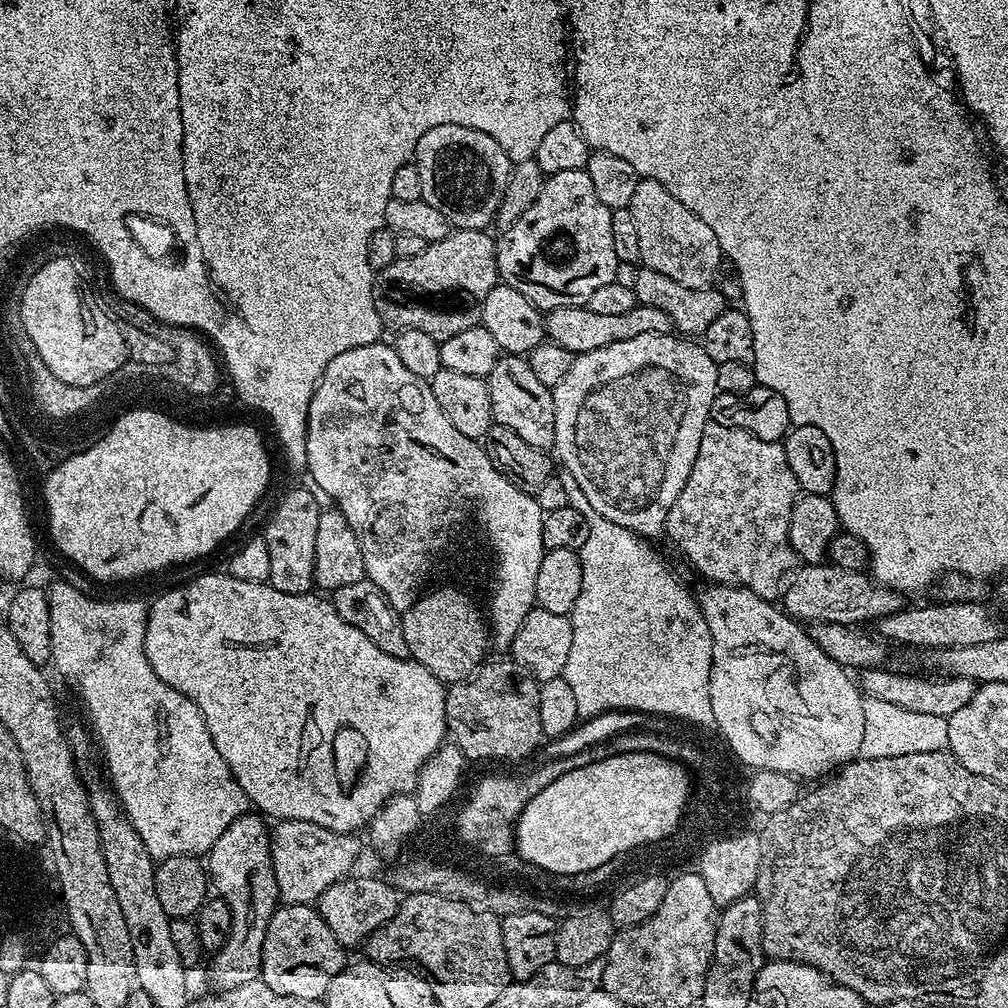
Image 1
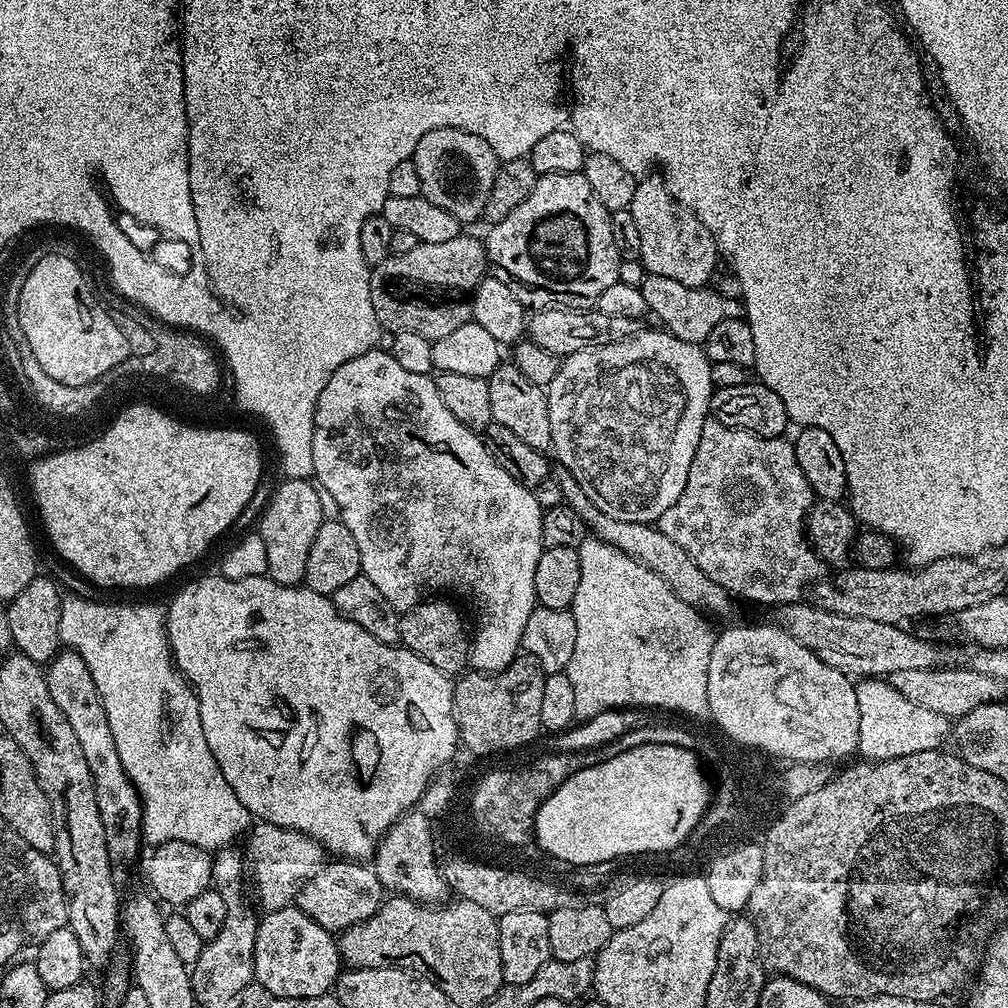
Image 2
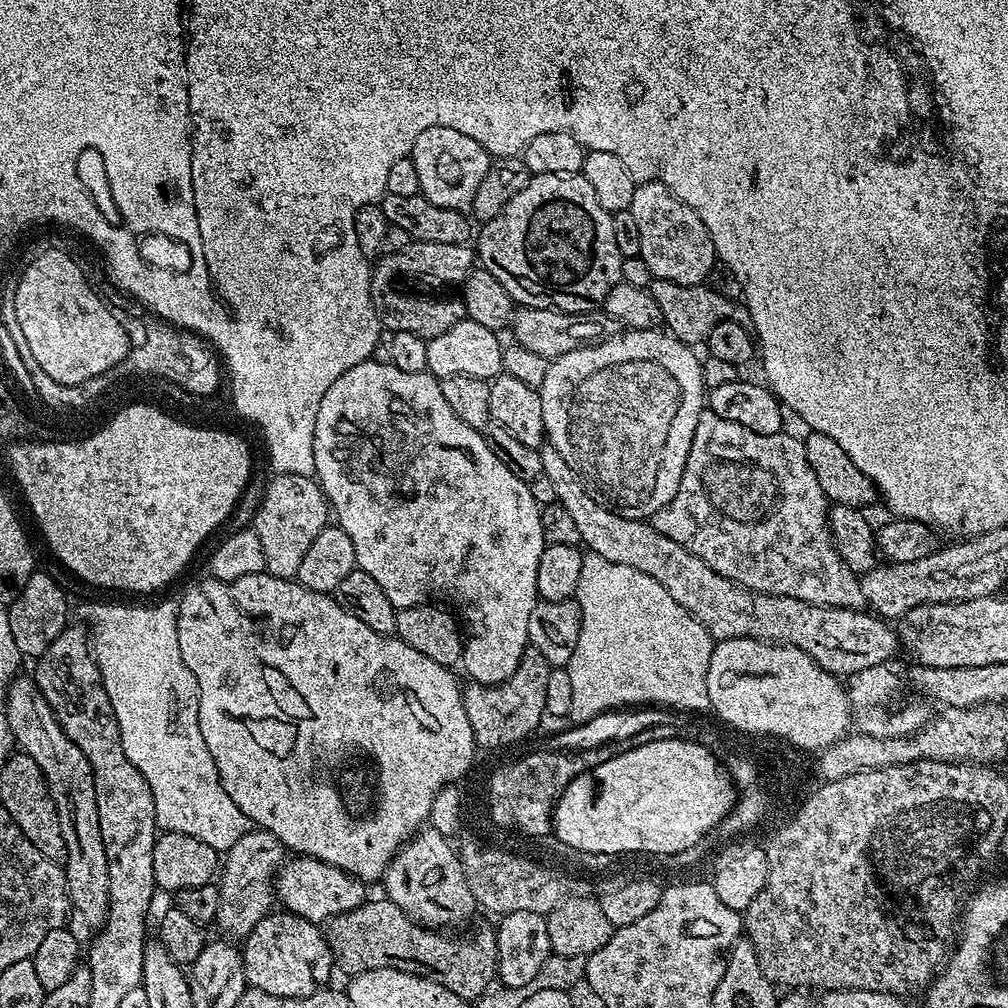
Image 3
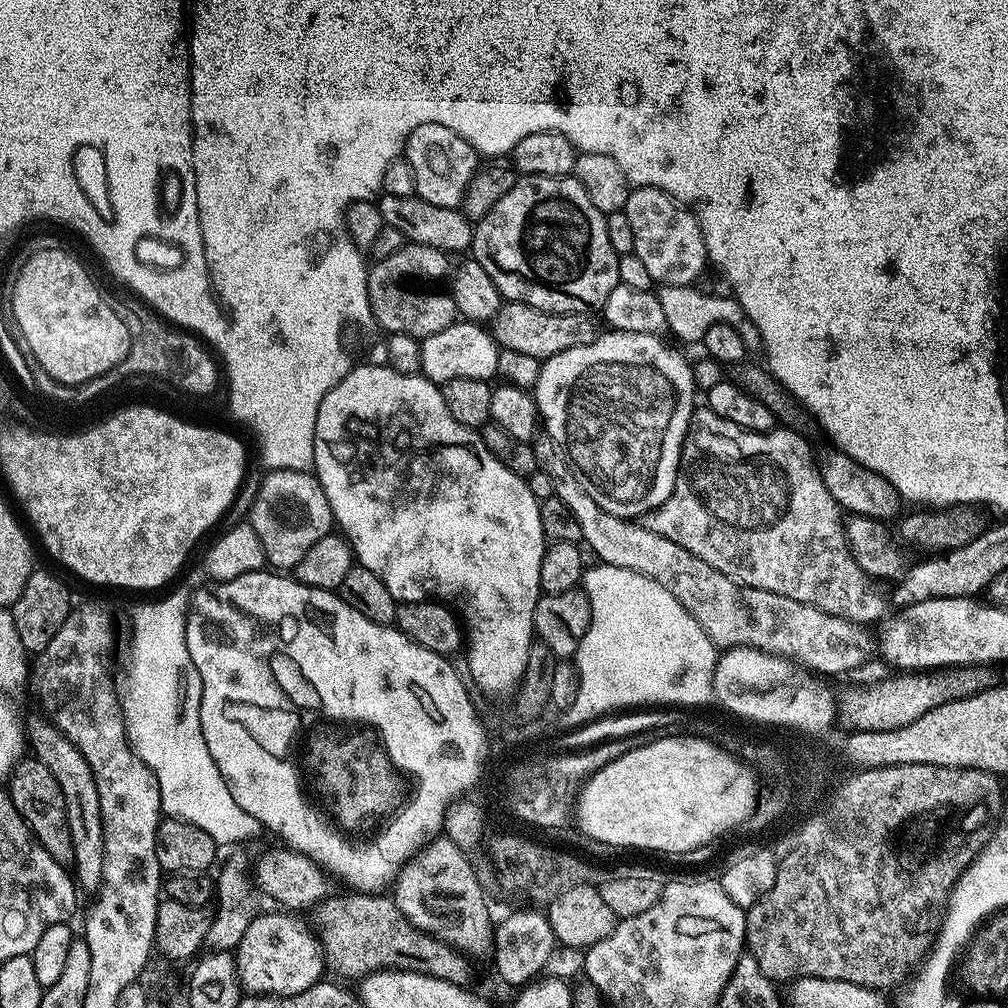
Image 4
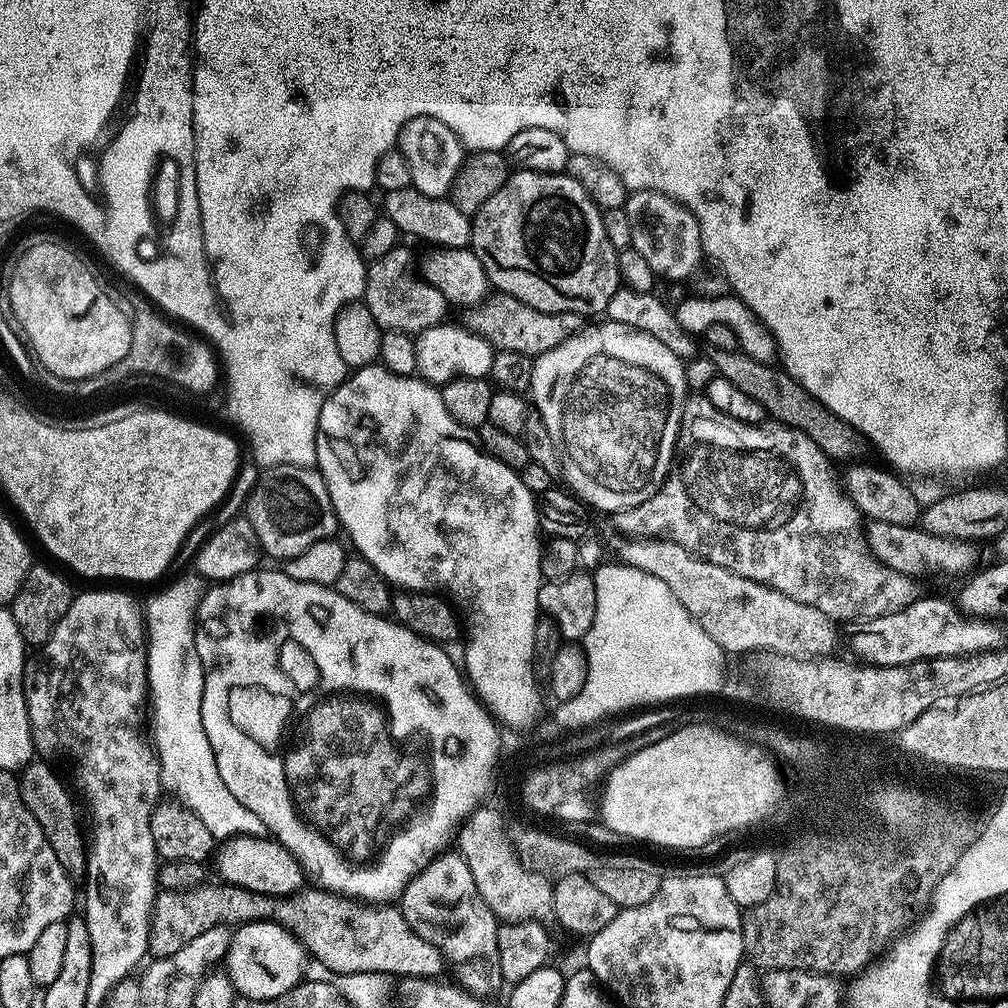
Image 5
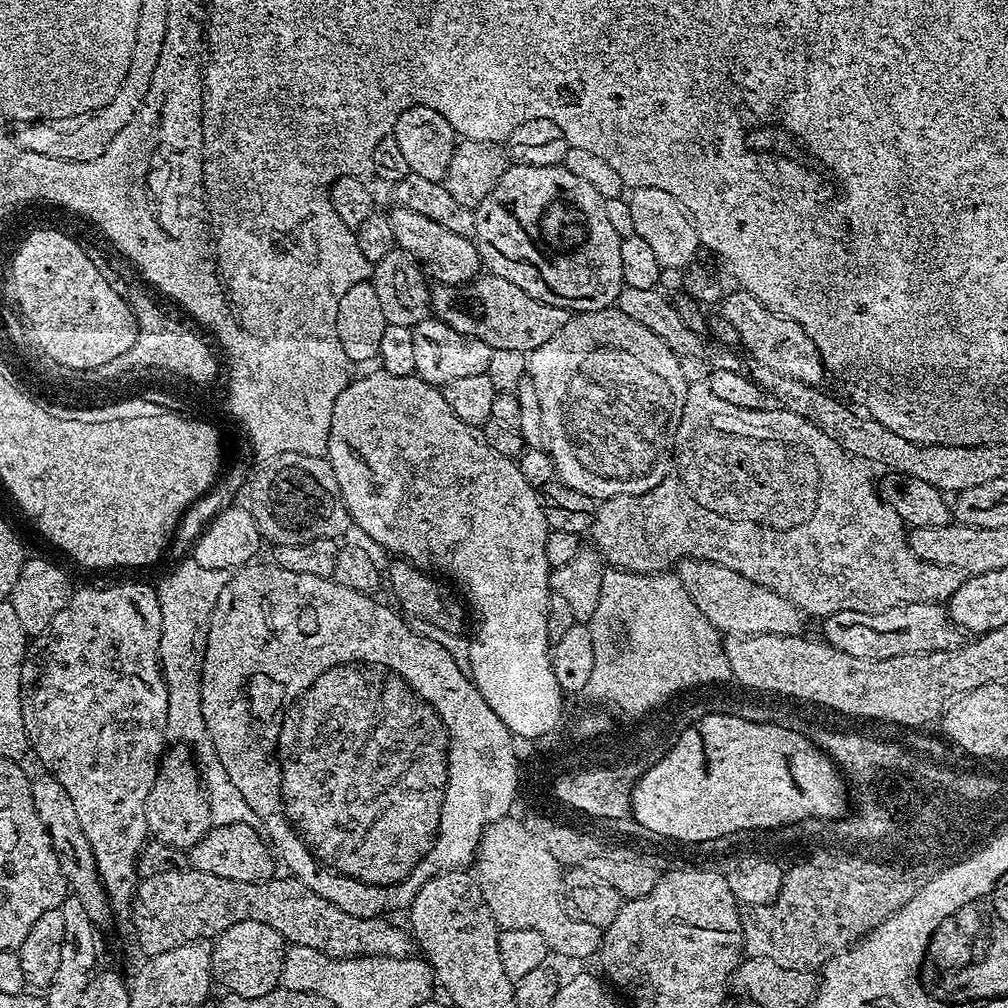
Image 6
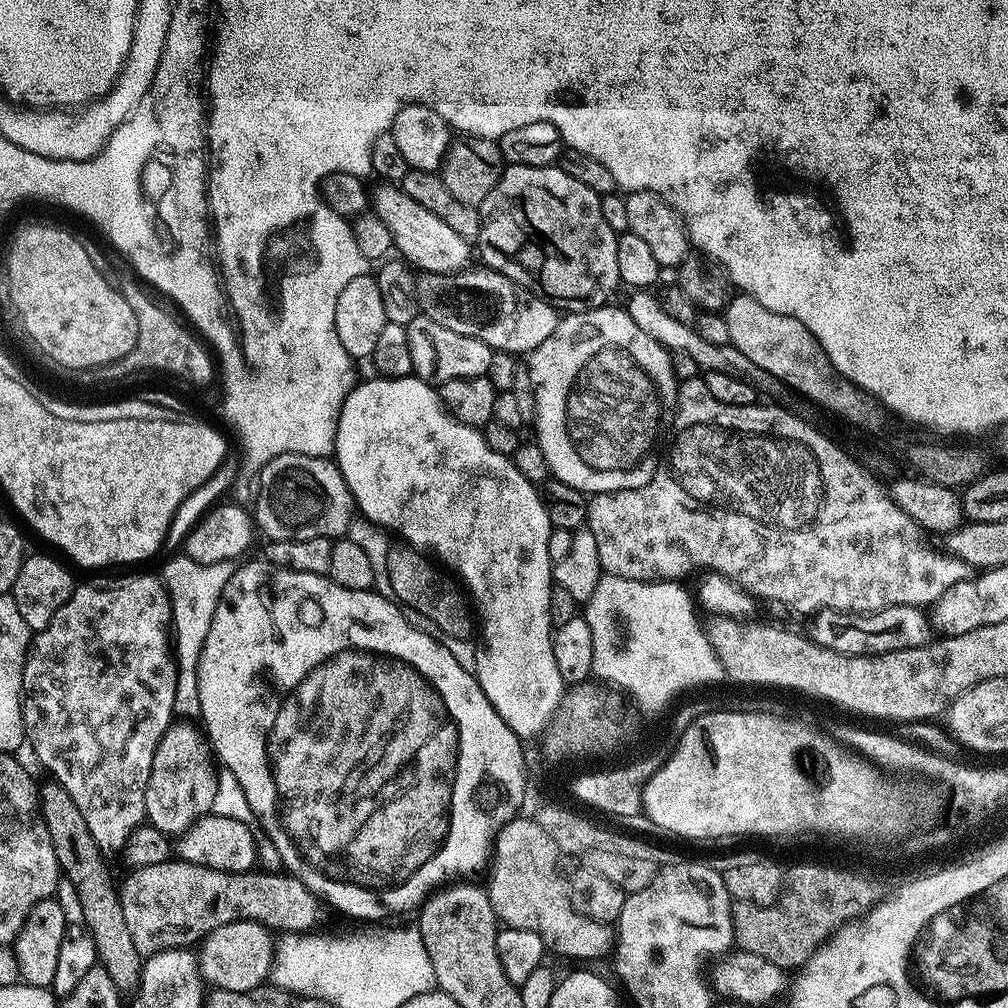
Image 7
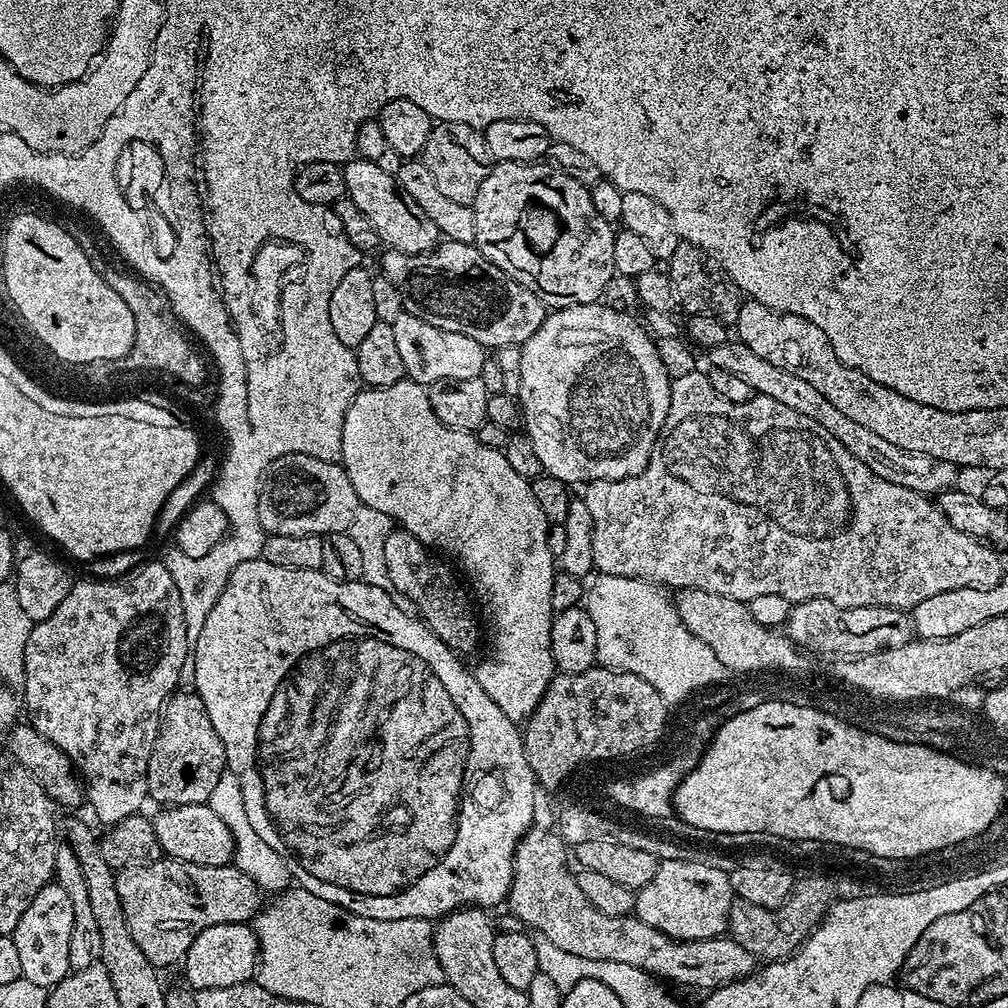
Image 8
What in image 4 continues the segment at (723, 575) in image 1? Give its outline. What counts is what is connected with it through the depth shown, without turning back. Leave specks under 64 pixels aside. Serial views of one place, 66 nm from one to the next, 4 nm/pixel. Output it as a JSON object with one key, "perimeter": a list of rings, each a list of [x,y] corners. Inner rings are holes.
{"perimeter":[[[706,406],[693,407],[688,432],[692,435],[692,448],[708,448],[708,452],[724,452],[724,456],[728,456],[728,452],[764,452],[764,456],[772,456],[776,464],[785,464],[796,485],[796,496],[792,496],[788,503],[788,520],[784,520],[784,524],[772,522],[772,532],[748,532],[748,536],[740,536],[740,548],[728,548],[728,552],[720,556],[720,560],[732,560],[732,552],[740,552],[740,556],[748,556],[744,564],[720,564],[716,556],[708,556],[708,564],[714,565],[719,572],[740,584],[782,594],[786,598],[794,598],[794,602],[806,602],[831,616],[857,618],[858,615],[870,616],[875,612],[876,596],[864,589],[866,573],[860,569],[848,546],[846,520],[842,515],[842,509],[827,490],[821,465],[812,457],[812,448],[801,433],[778,426],[771,432],[748,432],[744,428],[734,426],[734,422],[726,422],[726,418],[718,418],[718,414],[714,414],[714,410]],[[764,552],[769,552],[772,560],[767,560]]]}

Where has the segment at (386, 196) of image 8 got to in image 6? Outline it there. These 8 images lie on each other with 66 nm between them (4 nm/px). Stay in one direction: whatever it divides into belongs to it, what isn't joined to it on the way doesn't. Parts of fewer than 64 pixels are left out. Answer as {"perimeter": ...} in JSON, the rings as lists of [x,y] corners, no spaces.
{"perimeter":[[[396,206],[390,219],[396,248],[412,255],[436,284],[464,286],[481,275],[480,255],[469,237],[454,234],[454,230],[446,230],[446,226],[438,226],[438,222],[430,222],[430,218],[422,218],[422,214],[403,206]]]}

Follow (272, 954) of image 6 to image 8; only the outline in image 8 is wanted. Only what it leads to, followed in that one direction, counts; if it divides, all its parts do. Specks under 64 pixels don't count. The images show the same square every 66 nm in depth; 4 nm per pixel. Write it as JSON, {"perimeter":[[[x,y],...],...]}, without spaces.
{"perimeter":[[[219,924],[210,926],[190,942],[190,950],[184,955],[182,969],[192,990],[238,986],[249,983],[256,975],[256,961],[260,959],[260,947],[256,941],[255,927],[243,924]]]}

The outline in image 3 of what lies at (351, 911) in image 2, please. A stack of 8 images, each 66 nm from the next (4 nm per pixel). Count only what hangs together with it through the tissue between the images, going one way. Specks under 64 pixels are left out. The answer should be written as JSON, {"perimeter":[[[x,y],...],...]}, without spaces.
{"perimeter":[[[307,854],[299,858],[285,859],[280,865],[280,871],[274,877],[274,896],[279,903],[280,900],[284,903],[281,904],[283,911],[306,918],[317,926],[366,903],[364,888],[366,888],[365,881],[359,880],[357,876],[344,872],[335,863],[315,860],[313,856]]]}

